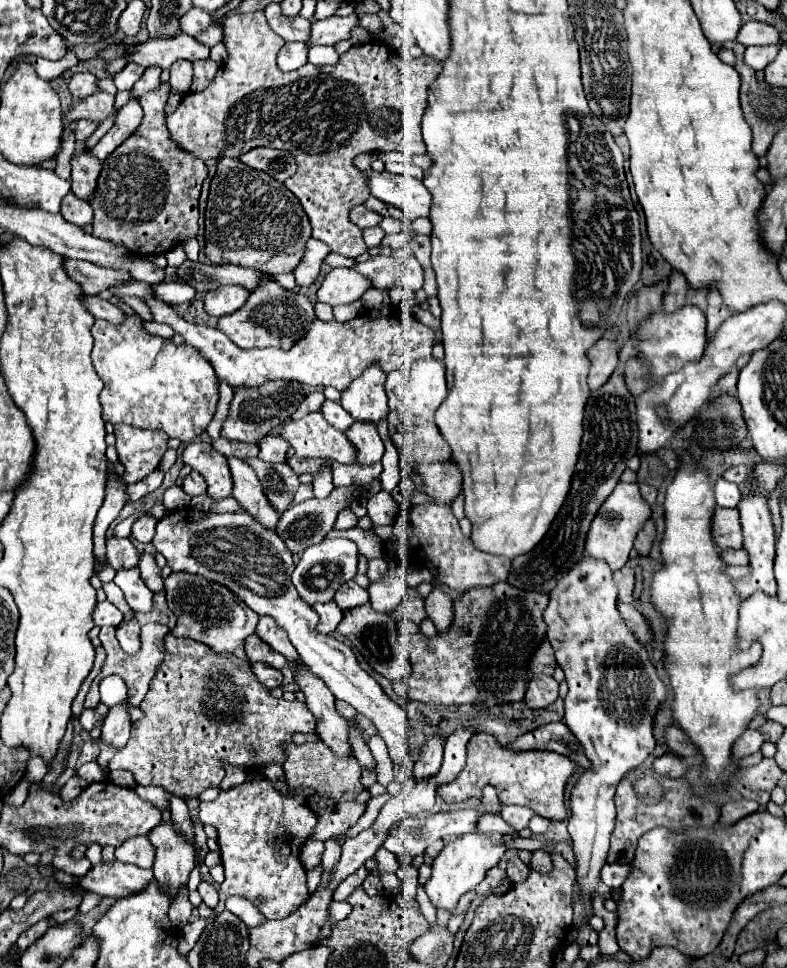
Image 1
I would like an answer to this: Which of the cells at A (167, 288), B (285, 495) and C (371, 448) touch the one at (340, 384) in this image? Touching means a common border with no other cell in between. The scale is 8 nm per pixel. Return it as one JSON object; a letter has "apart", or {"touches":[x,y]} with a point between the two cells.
{"A":{"touches":[159,299]},"B":"apart","C":"apart"}

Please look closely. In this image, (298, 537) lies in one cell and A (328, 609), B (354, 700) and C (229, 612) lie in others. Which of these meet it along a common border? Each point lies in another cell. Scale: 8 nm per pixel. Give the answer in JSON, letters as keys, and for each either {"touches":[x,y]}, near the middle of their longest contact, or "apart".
{"A":"apart","B":{"touches":[283,542]},"C":"apart"}

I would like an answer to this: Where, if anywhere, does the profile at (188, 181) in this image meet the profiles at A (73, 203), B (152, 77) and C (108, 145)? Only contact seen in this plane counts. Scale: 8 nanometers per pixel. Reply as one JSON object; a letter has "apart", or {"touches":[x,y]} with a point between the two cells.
{"A":{"touches":[93,212]},"B":{"touches":[149,90]},"C":{"touches":[132,133]}}

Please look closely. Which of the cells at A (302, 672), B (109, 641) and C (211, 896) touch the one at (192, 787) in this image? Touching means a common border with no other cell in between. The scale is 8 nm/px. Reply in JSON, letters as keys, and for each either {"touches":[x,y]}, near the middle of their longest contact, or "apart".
{"A":{"touches":[312,714]},"B":{"touches":[156,668]},"C":"apart"}

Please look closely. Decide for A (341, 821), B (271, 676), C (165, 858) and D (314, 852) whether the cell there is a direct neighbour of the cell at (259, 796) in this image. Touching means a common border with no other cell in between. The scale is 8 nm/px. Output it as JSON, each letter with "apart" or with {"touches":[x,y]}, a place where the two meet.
{"A":{"touches":[313,826]},"B":"apart","C":"apart","D":{"touches":[300,855]}}

